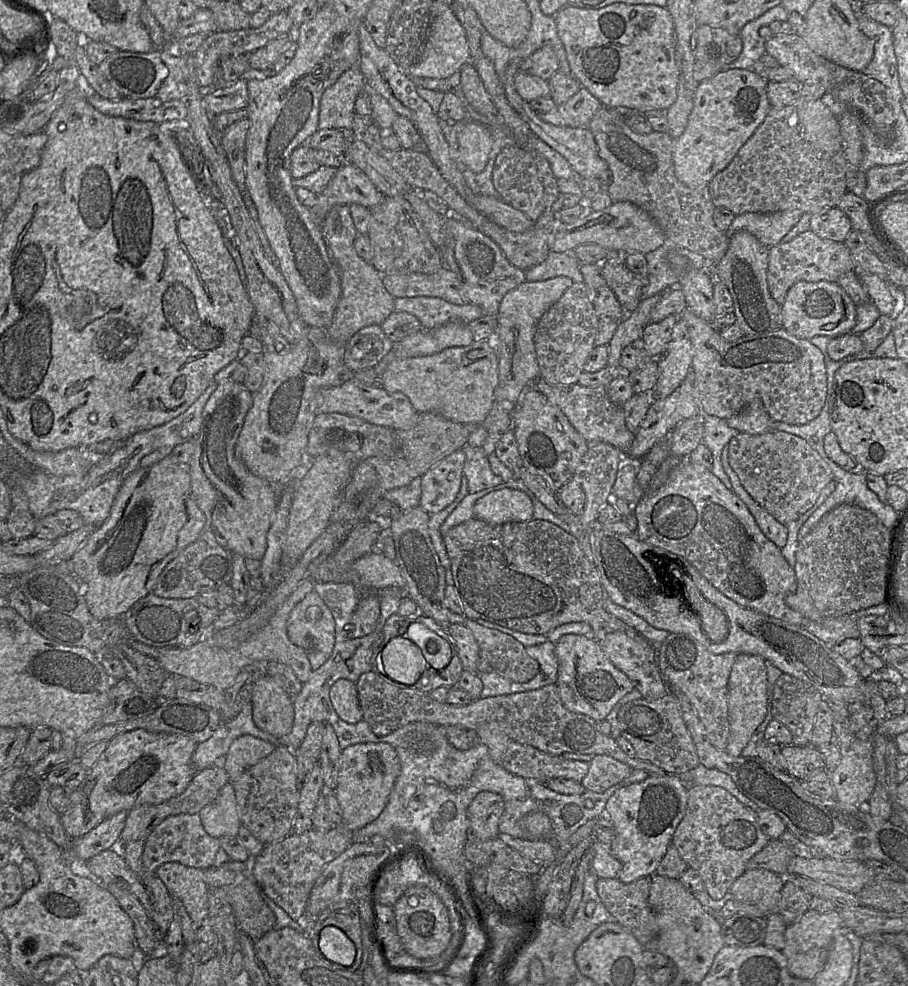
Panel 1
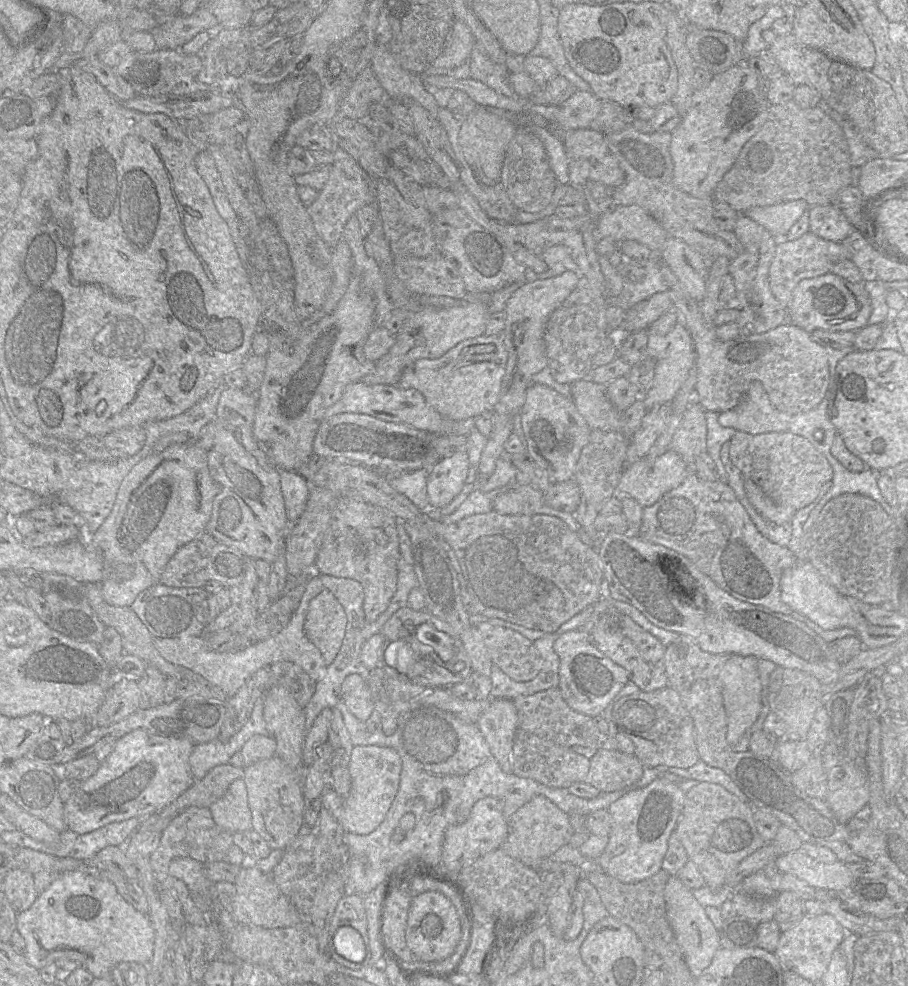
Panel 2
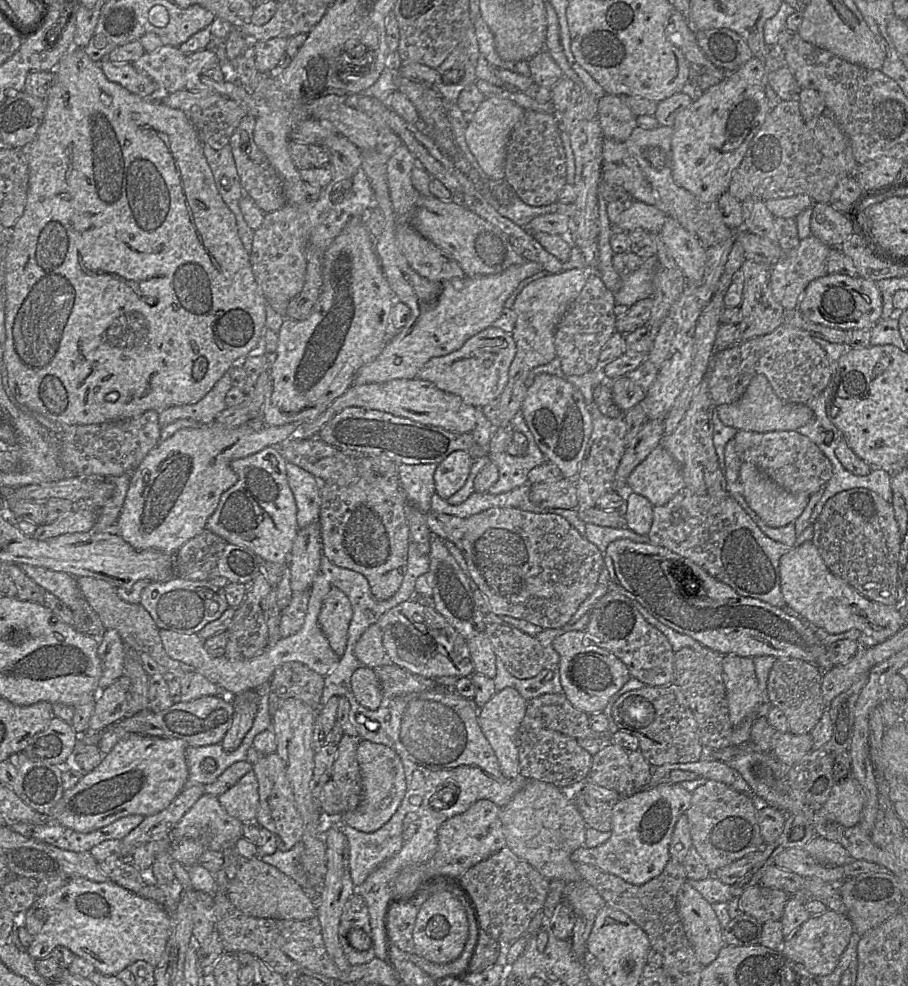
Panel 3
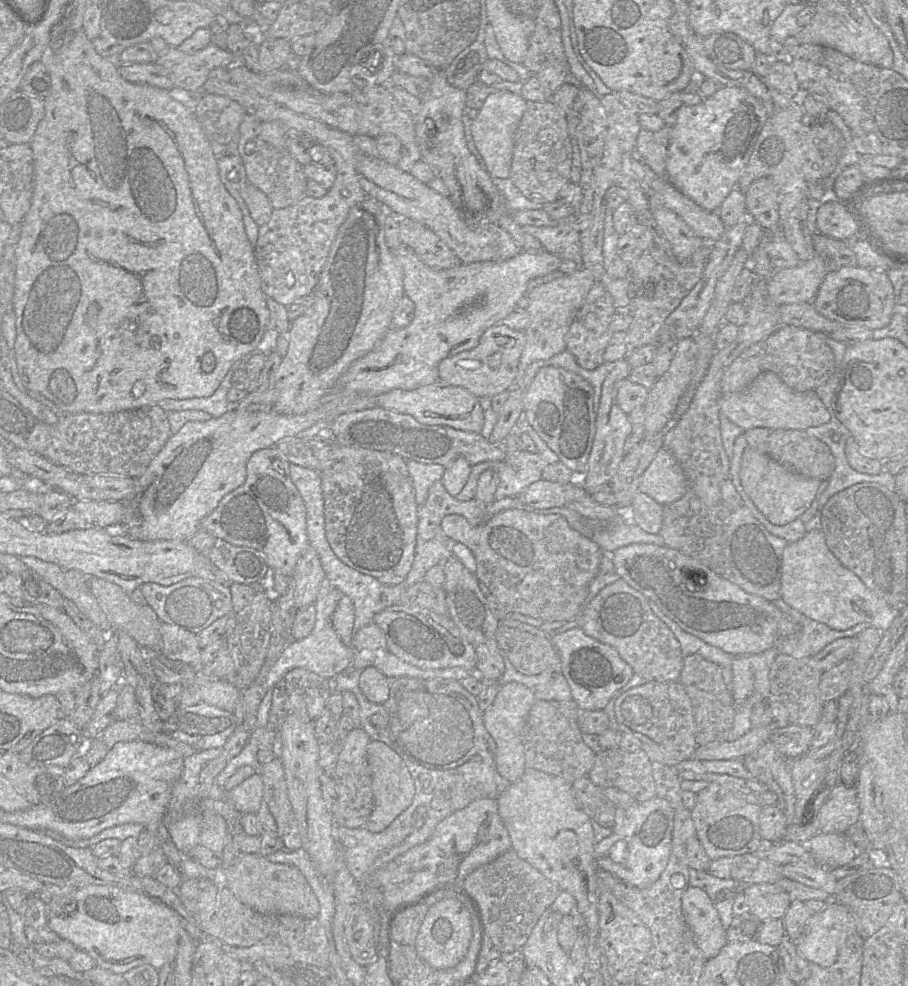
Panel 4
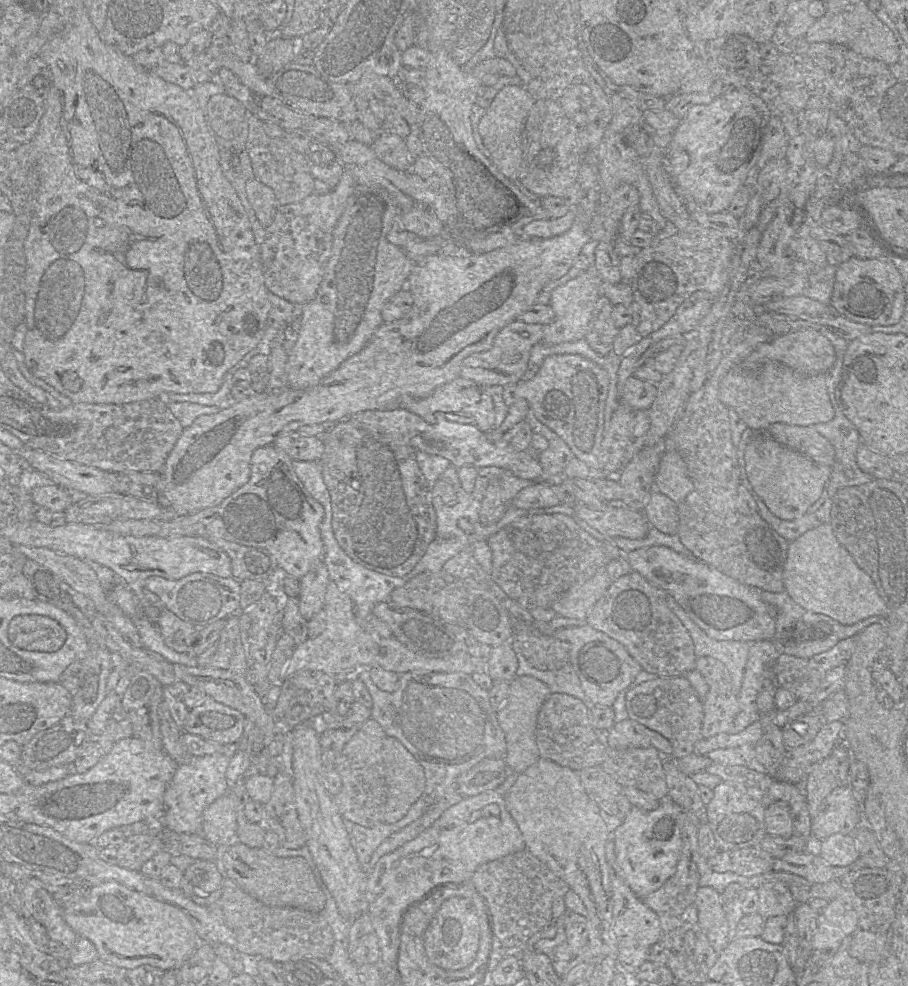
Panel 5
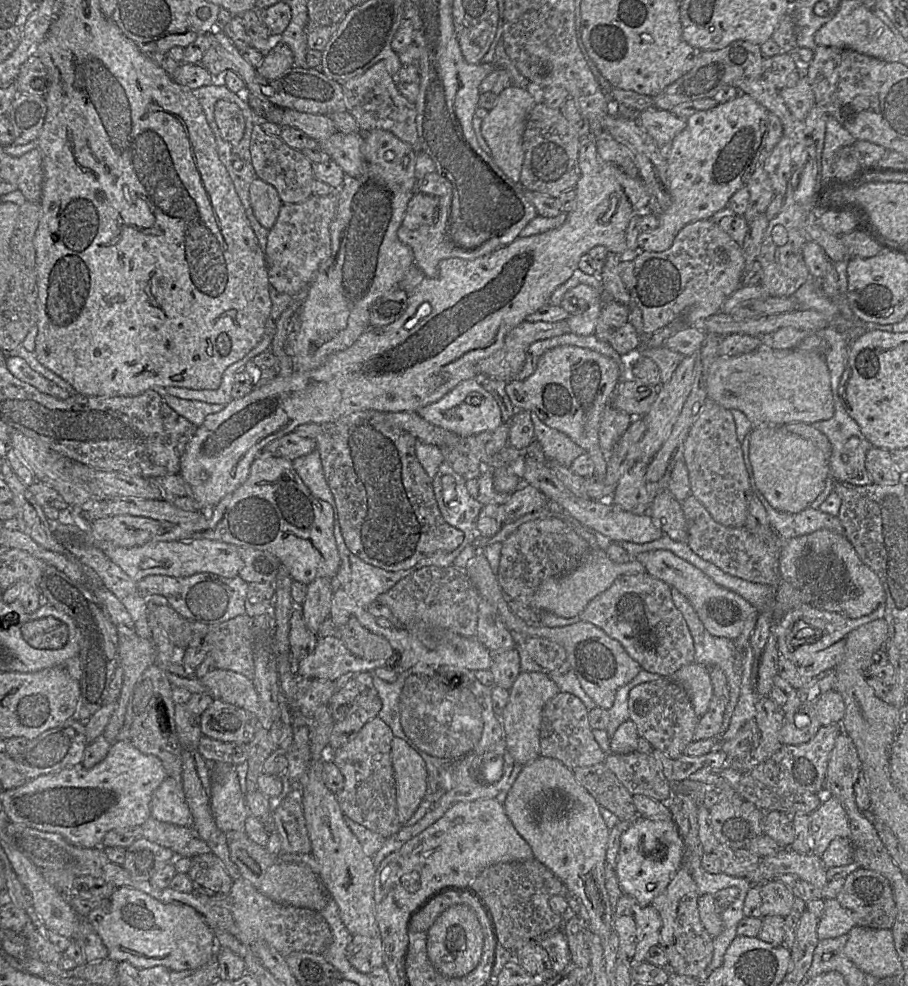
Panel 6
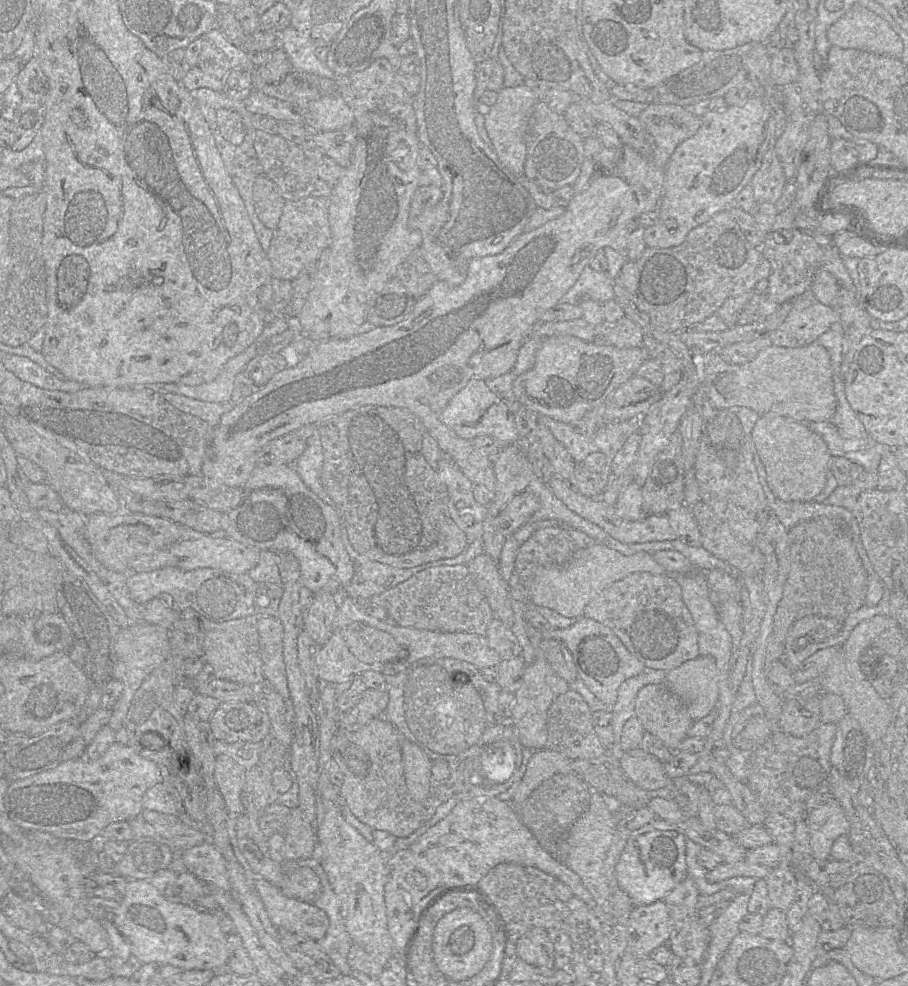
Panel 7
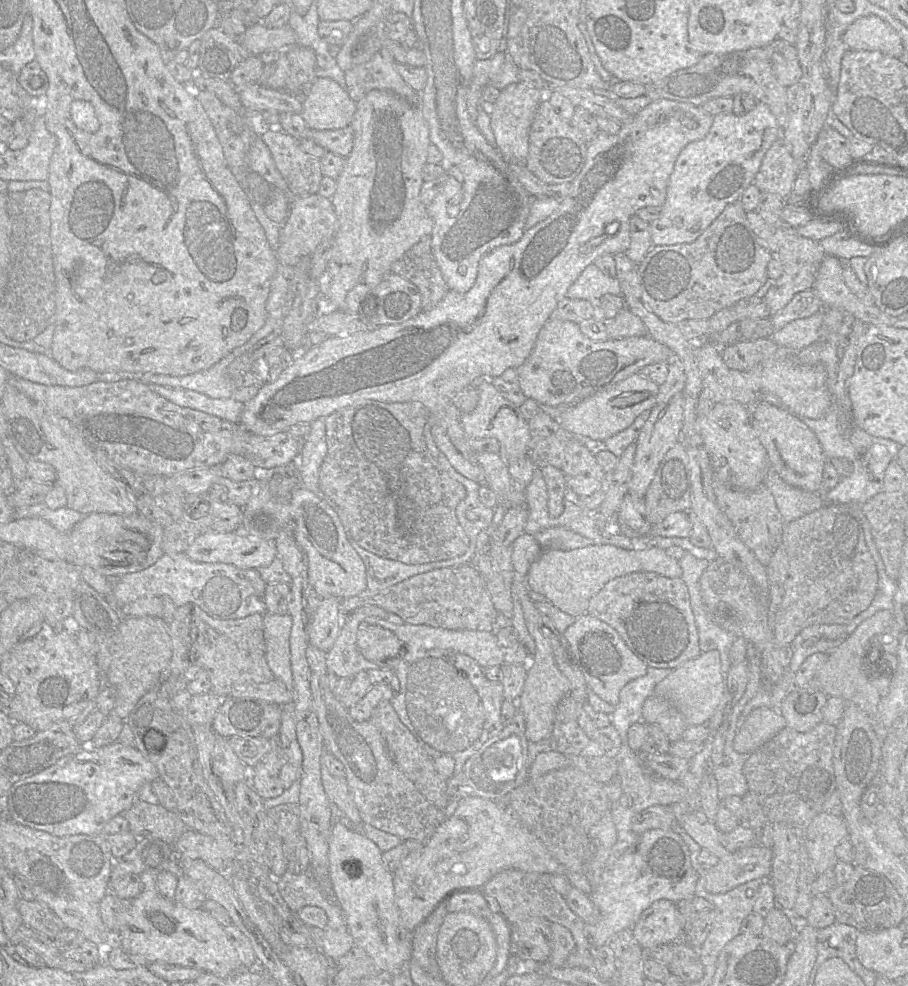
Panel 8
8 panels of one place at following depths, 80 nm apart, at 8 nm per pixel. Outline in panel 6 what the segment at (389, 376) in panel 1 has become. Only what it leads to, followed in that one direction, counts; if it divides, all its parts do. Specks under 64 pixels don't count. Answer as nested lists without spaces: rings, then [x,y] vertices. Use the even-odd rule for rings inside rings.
[[[566,320],[557,322],[523,321],[509,331],[503,347],[478,364],[478,376],[510,382],[522,369],[529,346],[538,340],[569,332]]]

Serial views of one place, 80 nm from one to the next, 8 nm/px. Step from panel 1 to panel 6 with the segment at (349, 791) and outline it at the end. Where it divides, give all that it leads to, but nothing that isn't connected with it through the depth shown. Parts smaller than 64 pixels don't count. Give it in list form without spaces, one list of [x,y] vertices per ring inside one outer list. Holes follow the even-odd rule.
[[[394,737],[391,762],[396,786],[396,808],[404,825],[424,799],[428,787],[428,771],[424,759],[406,741]]]

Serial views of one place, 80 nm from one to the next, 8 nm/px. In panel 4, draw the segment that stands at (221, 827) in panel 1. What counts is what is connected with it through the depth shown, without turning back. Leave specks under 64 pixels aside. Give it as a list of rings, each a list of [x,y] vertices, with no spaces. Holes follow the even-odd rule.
[[[254,774],[226,793],[233,806],[242,814],[256,813],[263,798],[263,779]]]

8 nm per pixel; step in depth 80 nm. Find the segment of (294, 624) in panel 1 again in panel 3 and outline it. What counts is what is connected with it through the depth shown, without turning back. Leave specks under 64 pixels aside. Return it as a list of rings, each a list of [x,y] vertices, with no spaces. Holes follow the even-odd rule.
[[[333,586],[323,600],[317,622],[332,650],[339,657],[346,649],[352,616],[353,609],[348,597]]]

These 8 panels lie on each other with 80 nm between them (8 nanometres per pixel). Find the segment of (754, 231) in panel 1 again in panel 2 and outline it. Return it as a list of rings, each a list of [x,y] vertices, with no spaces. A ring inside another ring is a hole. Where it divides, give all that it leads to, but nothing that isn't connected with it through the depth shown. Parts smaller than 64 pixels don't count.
[[[800,199],[770,206],[755,206],[747,209],[743,214],[780,240],[808,208],[810,206],[807,202]]]

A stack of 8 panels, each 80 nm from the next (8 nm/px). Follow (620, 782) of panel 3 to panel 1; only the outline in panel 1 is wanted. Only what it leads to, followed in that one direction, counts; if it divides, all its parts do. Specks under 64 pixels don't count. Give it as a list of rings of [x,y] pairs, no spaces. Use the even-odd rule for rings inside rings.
[[[595,755],[581,784],[588,791],[603,792],[627,778],[632,768],[608,755]]]

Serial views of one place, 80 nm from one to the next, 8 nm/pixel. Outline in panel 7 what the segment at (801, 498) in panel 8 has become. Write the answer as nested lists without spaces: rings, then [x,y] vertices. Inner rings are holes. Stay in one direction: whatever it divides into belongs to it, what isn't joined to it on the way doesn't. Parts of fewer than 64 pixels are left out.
[[[757,453],[754,455],[754,464],[769,508],[775,513],[778,520],[787,530],[804,521],[820,517],[834,518],[845,513],[845,510],[841,506],[828,505],[815,500],[806,502],[783,501],[777,498],[767,484],[766,470]]]

